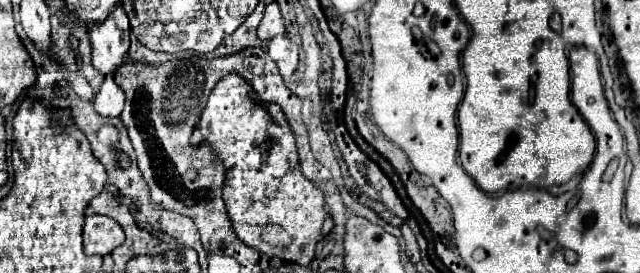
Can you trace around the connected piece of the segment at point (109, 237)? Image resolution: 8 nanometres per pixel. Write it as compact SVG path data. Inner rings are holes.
M89 215L83 227L85 255L109 255L125 241L125 233L117 221L105 215Z

